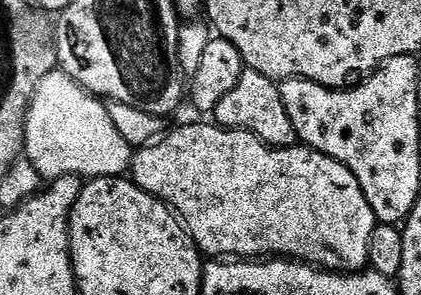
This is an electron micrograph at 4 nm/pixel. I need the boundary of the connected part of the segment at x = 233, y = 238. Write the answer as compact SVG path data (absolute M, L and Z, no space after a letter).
M188 123L185 127L176 127L163 137L151 143L148 147L141 147L133 154L130 168L130 178L146 193L156 199L161 199L176 212L183 223L188 236L195 241L197 249L208 257L235 257L240 261L252 261L257 257L287 257L293 261L303 261L321 269L337 273L351 273L368 267L368 250L370 249L370 233L374 233L378 222L374 209L370 209L370 201L362 193L362 185L358 185L358 177L346 169L337 159L331 159L312 147L293 145L290 147L270 147L263 143L256 135L248 131L234 131L227 127L209 123Z

